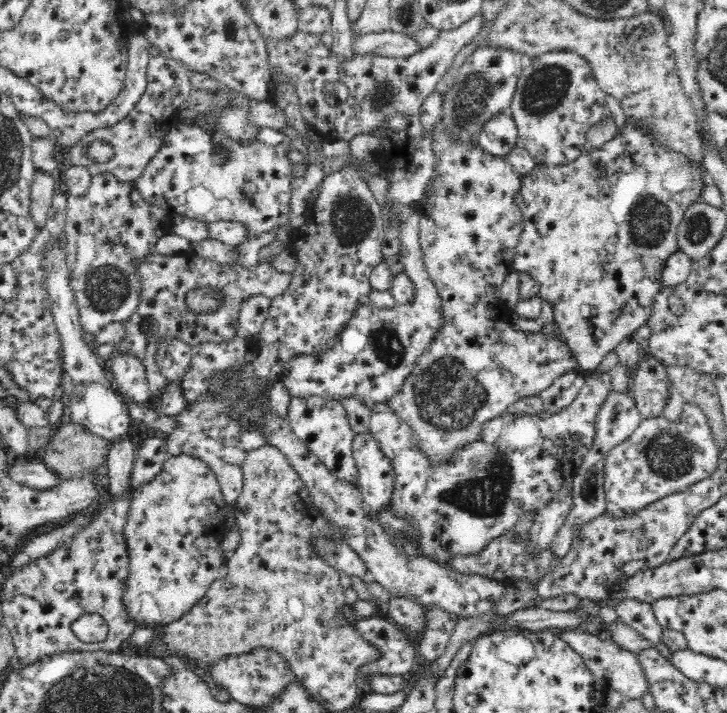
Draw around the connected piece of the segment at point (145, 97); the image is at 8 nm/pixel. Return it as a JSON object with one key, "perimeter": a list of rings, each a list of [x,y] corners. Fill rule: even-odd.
{"perimeter":[[[164,54],[149,58],[146,78],[145,91],[134,108],[128,113],[128,116],[112,127],[86,131],[73,145],[61,151],[64,164],[86,166],[93,176],[112,173],[118,180],[124,182],[135,181],[142,174],[146,163],[156,154],[169,130],[177,127],[180,123],[178,108],[186,102],[186,98],[190,96],[193,89],[190,70],[179,60],[167,57]],[[95,138],[112,143],[114,158],[110,162],[96,164],[86,158],[83,148]]]}

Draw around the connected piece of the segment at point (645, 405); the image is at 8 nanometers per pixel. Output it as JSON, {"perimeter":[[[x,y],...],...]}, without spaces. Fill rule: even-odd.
{"perimeter":[[[646,355],[636,369],[629,393],[634,398],[642,418],[653,419],[661,416],[673,390],[664,361]]]}

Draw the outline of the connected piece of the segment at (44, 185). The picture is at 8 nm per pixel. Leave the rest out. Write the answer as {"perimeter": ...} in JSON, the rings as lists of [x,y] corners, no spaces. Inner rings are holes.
{"perimeter":[[[38,168],[34,171],[30,194],[30,214],[40,228],[49,218],[49,212],[57,192],[57,181],[58,178],[54,177],[53,174],[42,172]]]}

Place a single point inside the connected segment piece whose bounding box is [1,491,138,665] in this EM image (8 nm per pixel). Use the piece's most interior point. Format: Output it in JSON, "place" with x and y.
{"place":[41,599]}

